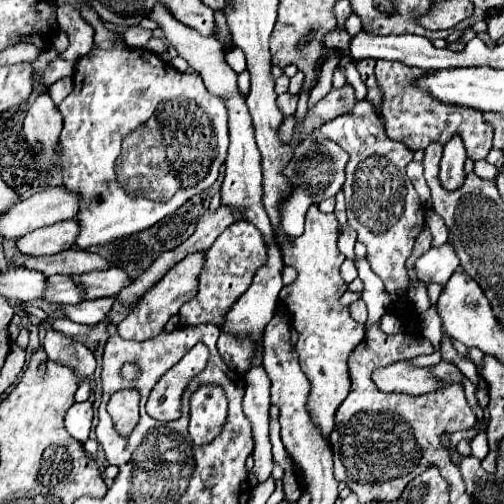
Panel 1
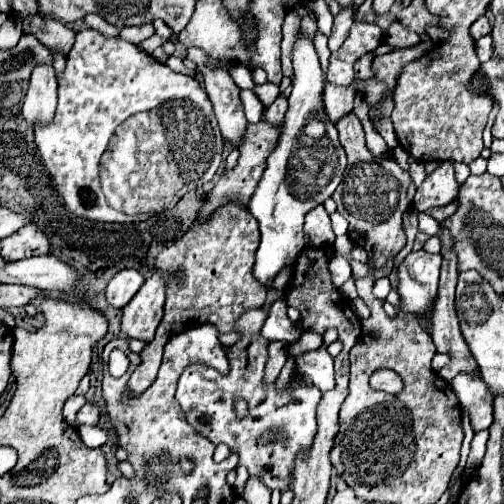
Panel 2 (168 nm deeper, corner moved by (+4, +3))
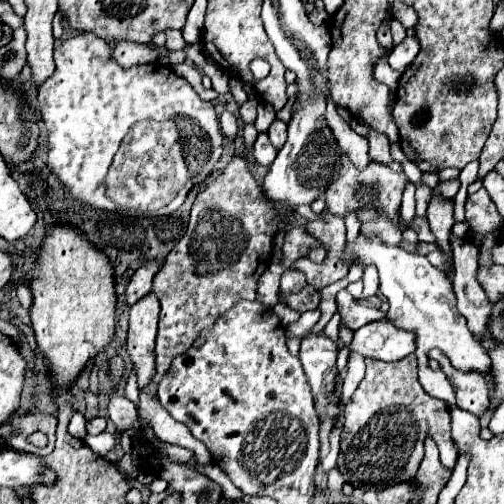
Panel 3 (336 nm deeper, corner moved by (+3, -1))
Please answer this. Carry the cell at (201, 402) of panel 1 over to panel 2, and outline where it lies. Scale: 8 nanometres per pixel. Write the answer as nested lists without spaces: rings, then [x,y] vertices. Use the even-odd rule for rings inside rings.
[[[262,308],[242,314],[242,318],[238,318],[238,326],[234,326],[240,340],[228,348],[230,372],[220,374],[206,364],[186,366],[178,380],[176,400],[192,428],[204,434],[210,442],[226,444],[230,452],[238,454],[238,466],[246,466],[250,478],[262,478],[266,488],[284,492],[290,488],[298,454],[310,450],[314,442],[316,406],[322,392],[314,384],[308,384],[298,372],[294,372],[292,380],[288,380],[282,392],[276,390],[276,384],[264,384],[270,340],[266,340],[260,330],[266,318],[268,312]],[[238,398],[244,398],[248,404],[246,418],[236,416],[234,402]]]

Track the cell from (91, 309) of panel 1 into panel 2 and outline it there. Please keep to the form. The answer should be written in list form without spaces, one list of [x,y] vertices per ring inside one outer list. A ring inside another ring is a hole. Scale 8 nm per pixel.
[[[128,268],[128,270],[122,270],[118,272],[110,284],[108,284],[108,292],[106,292],[106,298],[112,306],[116,308],[124,308],[132,298],[134,294],[140,290],[140,286],[144,284],[144,276],[134,270],[134,268]]]

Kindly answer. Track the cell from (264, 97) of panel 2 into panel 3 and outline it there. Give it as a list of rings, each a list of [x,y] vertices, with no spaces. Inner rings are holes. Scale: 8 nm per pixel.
[[[262,102],[257,107],[257,117],[255,120],[255,127],[260,132],[267,133],[269,126],[276,118],[276,112],[268,103]]]

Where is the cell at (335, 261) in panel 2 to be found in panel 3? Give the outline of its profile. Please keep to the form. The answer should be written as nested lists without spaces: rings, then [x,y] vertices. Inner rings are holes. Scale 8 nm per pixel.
[[[341,290],[336,295],[336,304],[341,318],[347,318],[347,324],[353,330],[357,330],[359,326],[363,326],[367,322],[381,320],[386,317],[385,313],[380,309],[367,307],[357,302],[357,300],[353,300],[347,290]]]

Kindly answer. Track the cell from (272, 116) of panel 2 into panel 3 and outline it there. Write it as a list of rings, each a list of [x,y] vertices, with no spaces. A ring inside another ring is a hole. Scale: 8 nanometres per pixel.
[[[275,118],[275,122],[269,126],[269,140],[279,150],[279,146],[283,146],[285,138],[287,138],[287,124],[283,120]]]

